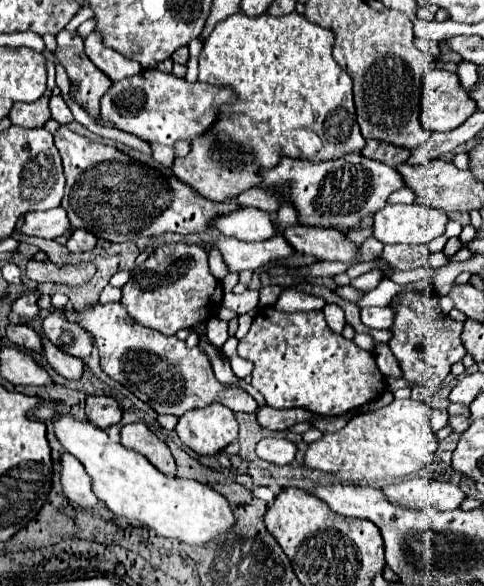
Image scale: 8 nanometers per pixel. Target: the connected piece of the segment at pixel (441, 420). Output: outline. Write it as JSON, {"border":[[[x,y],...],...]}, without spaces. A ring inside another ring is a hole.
{"border":[[[432,409],[431,415],[430,426],[433,432],[437,433],[447,425],[449,418],[448,413],[446,410]]]}

